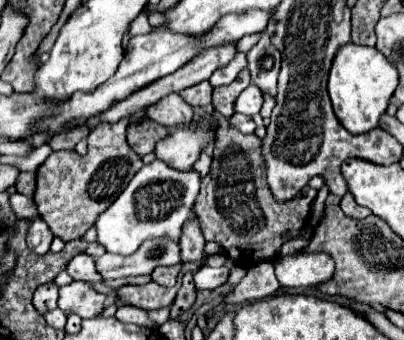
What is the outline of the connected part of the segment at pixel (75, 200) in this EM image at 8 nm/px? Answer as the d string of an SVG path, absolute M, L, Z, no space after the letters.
M124 118L116 124L98 124L88 134L88 154L80 156L74 150L52 152L36 172L36 194L34 202L42 220L50 226L54 236L64 242L82 238L88 228L94 226L96 218L116 200L116 196L128 186L132 174L144 164L138 154L132 152L126 142L126 126L132 120Z

